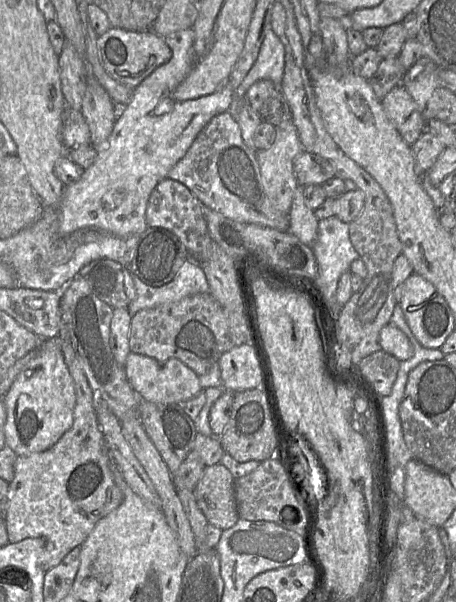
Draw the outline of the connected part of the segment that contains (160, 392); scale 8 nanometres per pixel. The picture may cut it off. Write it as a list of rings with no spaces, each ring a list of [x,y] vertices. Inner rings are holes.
[[[130,351],[124,369],[127,379],[141,400],[159,404],[178,404],[195,397],[201,390],[199,376],[176,358],[159,361]]]

